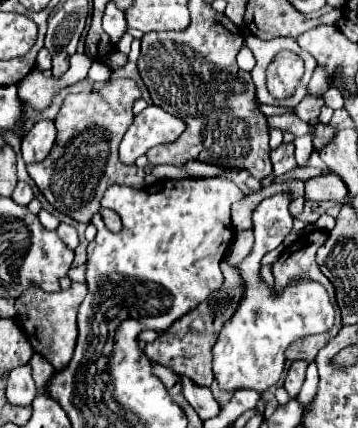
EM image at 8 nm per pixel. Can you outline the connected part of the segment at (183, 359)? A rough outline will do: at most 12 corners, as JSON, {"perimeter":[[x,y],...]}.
{"perimeter":[[223,259],[223,287],[145,345],[197,385],[213,381],[213,343],[245,285]]}

